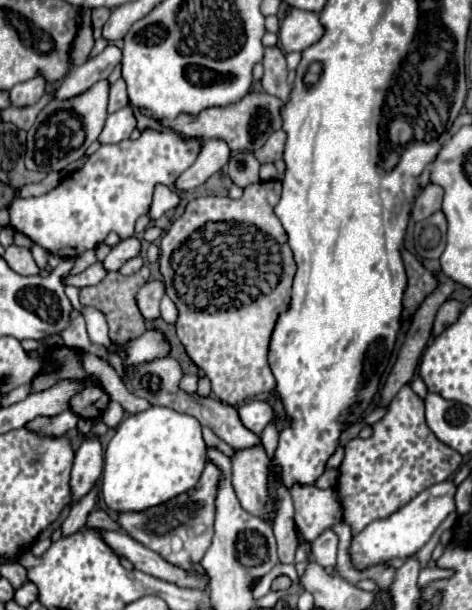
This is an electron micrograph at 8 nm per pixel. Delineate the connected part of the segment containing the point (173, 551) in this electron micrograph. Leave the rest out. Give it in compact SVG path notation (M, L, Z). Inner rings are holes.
M206 462L206 468L202 472L202 478L198 484L184 492L174 496L172 500L146 508L142 512L120 512L118 514L118 526L136 542L142 546L158 552L168 564L178 566L182 570L194 570L200 560L204 558L206 550L210 548L212 534L214 534L214 514L216 514L216 494L218 484L222 480L222 470L214 462Z

